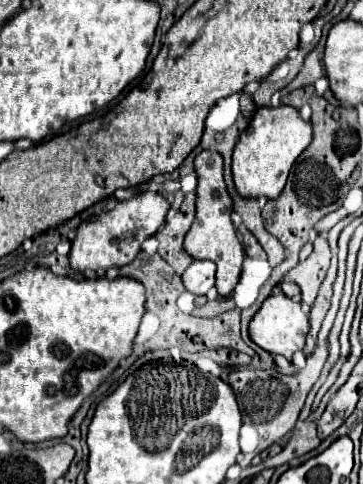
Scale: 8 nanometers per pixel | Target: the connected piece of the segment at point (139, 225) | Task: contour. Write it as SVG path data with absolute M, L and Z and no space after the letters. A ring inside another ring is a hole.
M144 192L136 198L118 202L114 210L98 216L96 220L82 222L76 230L76 238L72 240L70 250L70 266L78 272L90 270L106 270L110 266L126 266L130 264L136 254L140 252L140 246L146 238L150 238L166 220L166 212L170 210L170 204L162 194L156 192Z

